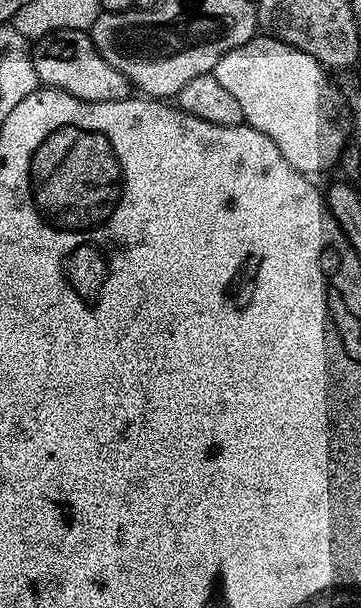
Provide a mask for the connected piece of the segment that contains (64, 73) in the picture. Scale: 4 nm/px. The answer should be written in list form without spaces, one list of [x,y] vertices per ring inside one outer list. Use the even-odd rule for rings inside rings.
[[[56,29],[35,42],[32,62],[37,82],[50,89],[62,89],[83,101],[110,103],[133,96],[134,87],[94,47],[91,36],[83,29]]]

